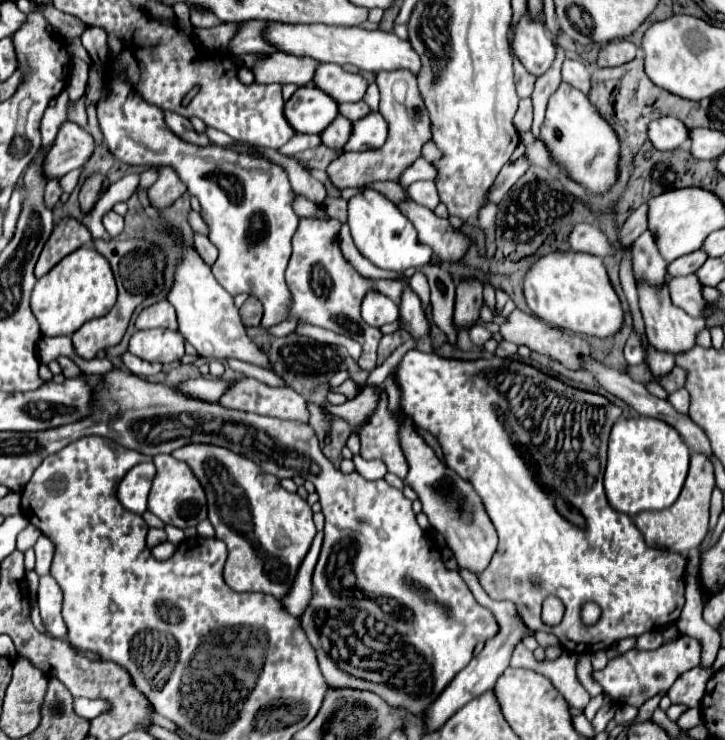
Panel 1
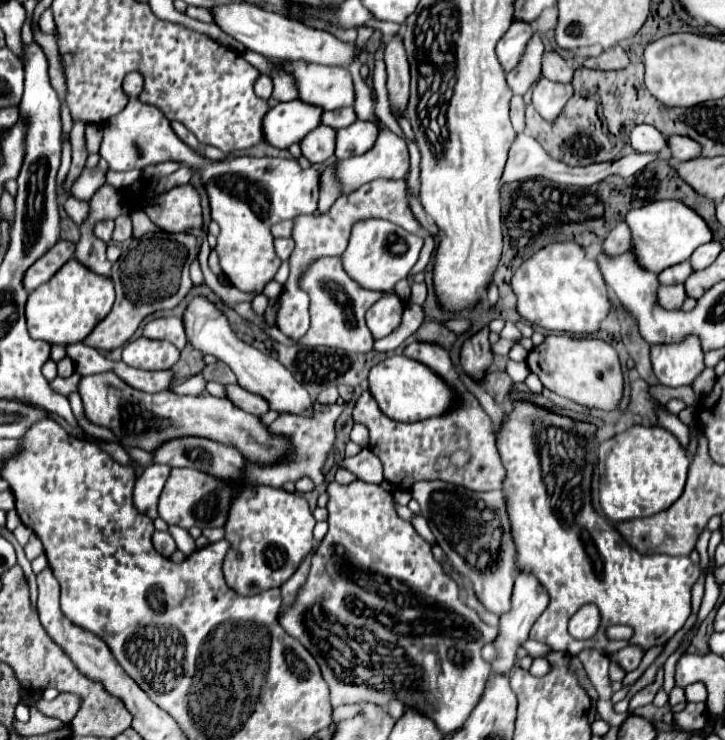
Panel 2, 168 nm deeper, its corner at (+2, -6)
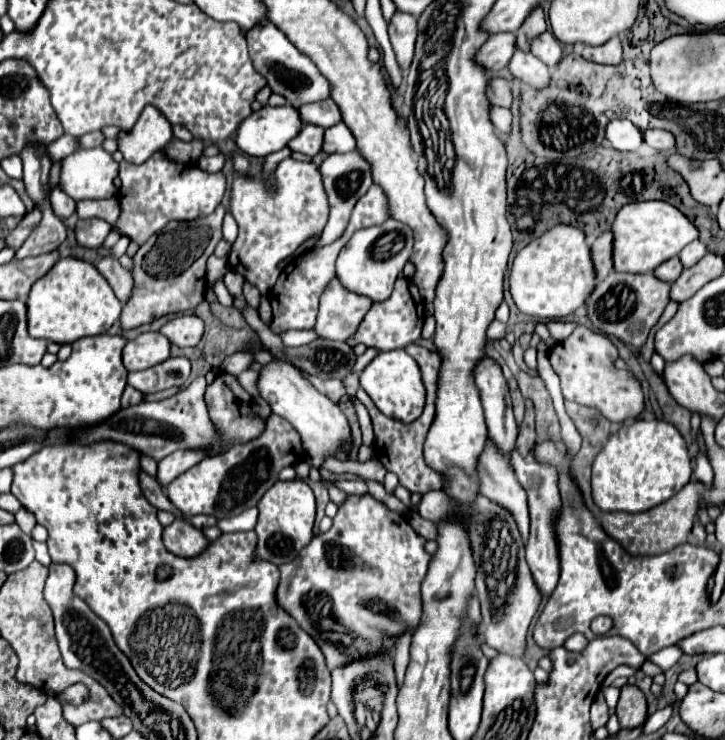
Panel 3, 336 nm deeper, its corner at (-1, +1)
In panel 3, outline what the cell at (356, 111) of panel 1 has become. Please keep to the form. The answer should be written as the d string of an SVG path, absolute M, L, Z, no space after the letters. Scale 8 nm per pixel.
M331 98L301 106L299 112L301 112L301 118L305 124L315 124L321 128L331 128L343 120L339 106L335 106L335 102Z

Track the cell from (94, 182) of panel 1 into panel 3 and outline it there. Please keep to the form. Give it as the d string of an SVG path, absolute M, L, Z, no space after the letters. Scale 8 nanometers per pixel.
M99 258L95 262L95 268L105 276L105 280L111 284L115 296L121 302L127 302L133 282L131 282L131 274L127 268L123 268L115 258Z

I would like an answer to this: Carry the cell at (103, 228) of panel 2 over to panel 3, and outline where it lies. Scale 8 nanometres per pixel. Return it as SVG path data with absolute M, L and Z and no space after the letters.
M87 218L87 220L79 220L75 226L75 234L77 234L77 242L87 246L87 248L99 248L107 234L111 230L111 224L107 224L101 218Z

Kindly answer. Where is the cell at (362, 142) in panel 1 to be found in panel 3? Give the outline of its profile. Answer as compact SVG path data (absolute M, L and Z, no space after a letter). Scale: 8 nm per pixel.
M339 122L331 128L325 130L325 142L323 142L323 150L333 154L333 152L351 152L357 148L355 136L351 134L351 130L347 128L345 122Z

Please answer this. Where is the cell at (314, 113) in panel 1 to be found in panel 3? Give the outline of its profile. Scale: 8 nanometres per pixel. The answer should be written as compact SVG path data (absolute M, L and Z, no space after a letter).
M263 106L259 112L243 120L237 130L237 146L251 156L267 156L281 150L303 128L299 110L285 106Z

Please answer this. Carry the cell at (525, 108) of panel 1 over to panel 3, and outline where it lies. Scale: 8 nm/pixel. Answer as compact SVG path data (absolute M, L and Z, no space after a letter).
M493 78L491 86L487 90L487 96L491 100L491 104L495 106L503 106L503 108L511 108L513 102L513 92L511 92L511 82L507 82L505 78Z

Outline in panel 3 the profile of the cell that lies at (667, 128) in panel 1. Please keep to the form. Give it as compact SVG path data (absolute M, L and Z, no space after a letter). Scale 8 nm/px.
M613 120L605 130L607 140L619 152L635 152L643 144L643 130L629 120Z

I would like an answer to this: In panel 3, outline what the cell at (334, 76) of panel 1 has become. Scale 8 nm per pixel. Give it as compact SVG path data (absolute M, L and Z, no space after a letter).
M263 22L253 30L249 30L247 44L249 44L249 56L257 72L265 76L267 84L275 94L281 94L287 98L287 104L299 108L303 104L327 100L331 96L331 84L327 84L327 78L323 78L323 74L317 70L311 58L299 52L273 22Z

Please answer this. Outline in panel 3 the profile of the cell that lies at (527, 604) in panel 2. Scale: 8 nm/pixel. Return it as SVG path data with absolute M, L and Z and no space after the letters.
M517 450L511 452L511 464L515 468L515 476L521 482L521 486L527 492L529 498L529 512L531 512L531 532L529 532L529 540L527 540L527 564L531 568L531 574L535 578L535 584L539 586L539 592L545 596L551 596L555 586L557 586L557 578L559 578L559 558L557 558L557 542L555 542L555 534L553 534L553 520L555 520L555 510L559 510L561 506L561 496L559 496L559 488L557 488L557 474L555 468L545 466L545 464L537 464L533 458L529 456L519 456Z

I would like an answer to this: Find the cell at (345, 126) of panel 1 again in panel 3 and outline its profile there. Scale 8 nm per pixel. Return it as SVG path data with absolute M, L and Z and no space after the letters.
M305 124L305 126L301 128L301 132L289 142L289 148L291 148L293 152L303 152L303 154L307 154L307 156L313 158L313 156L319 154L321 148L323 148L323 134L325 134L323 128Z

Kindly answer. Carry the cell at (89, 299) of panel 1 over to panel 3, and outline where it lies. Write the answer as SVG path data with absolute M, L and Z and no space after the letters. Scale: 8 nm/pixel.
M61 258L43 278L35 282L27 298L27 322L33 338L71 344L85 336L105 334L121 314L121 302L115 298L107 280L97 268L79 258Z

